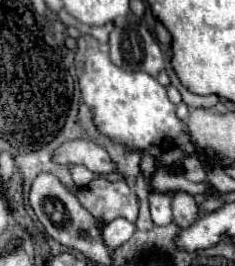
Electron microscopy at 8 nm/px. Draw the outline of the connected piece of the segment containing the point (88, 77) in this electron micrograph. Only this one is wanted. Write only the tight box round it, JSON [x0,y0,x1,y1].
[76,38,194,166]

